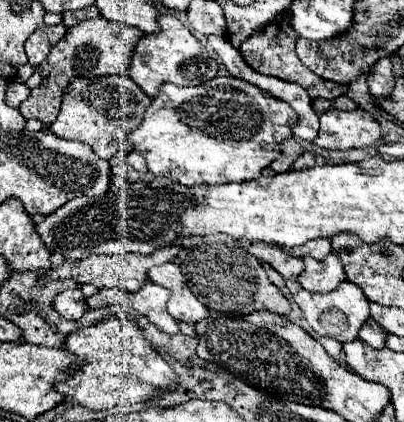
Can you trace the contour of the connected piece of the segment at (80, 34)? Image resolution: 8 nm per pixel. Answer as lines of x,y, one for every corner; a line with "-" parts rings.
104,17
96,19
84,19
82,23
70,27
66,35
50,49
48,57
44,59
42,67
42,83
30,91
30,97
20,105
22,115
26,119
40,119
44,125
54,123
60,103
62,103
62,93
68,85
70,77
100,77
100,75
128,75
130,73
130,57
144,33
138,27
132,25
122,25
116,21
108,21

